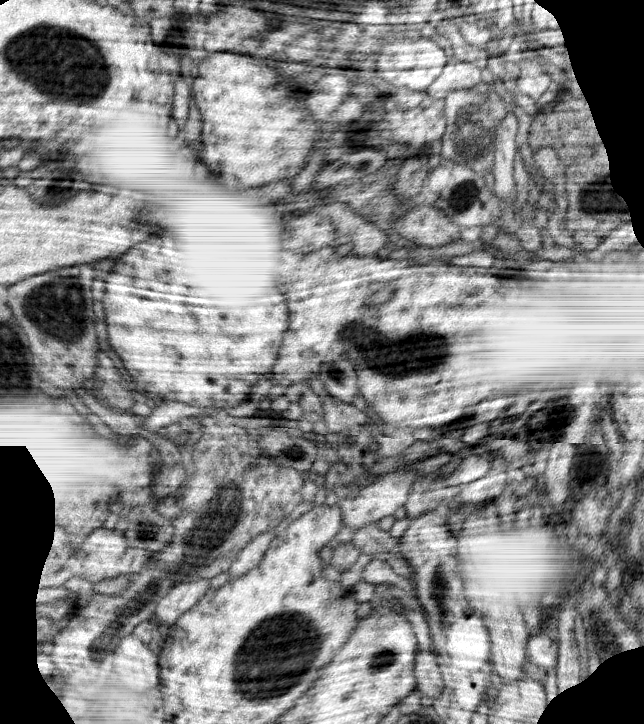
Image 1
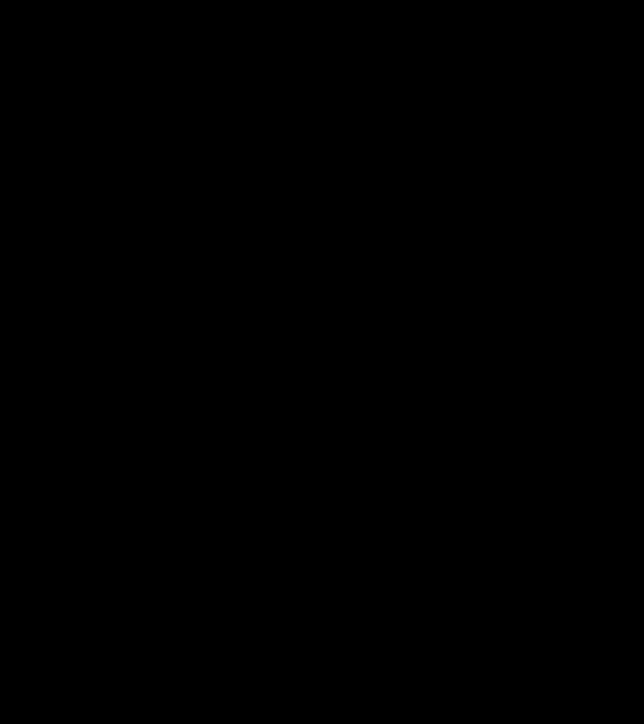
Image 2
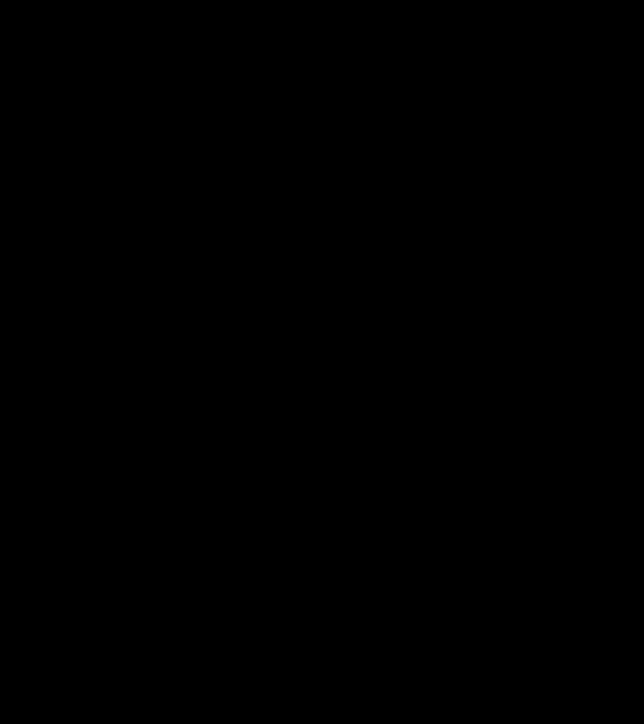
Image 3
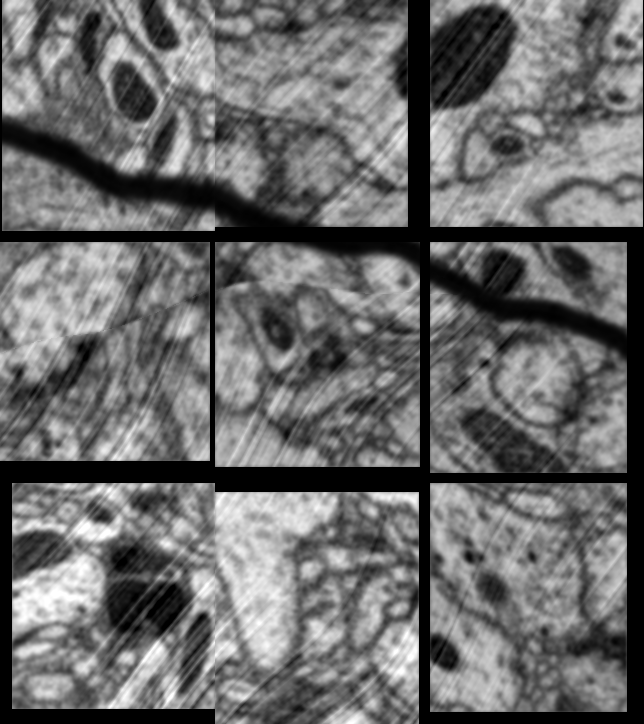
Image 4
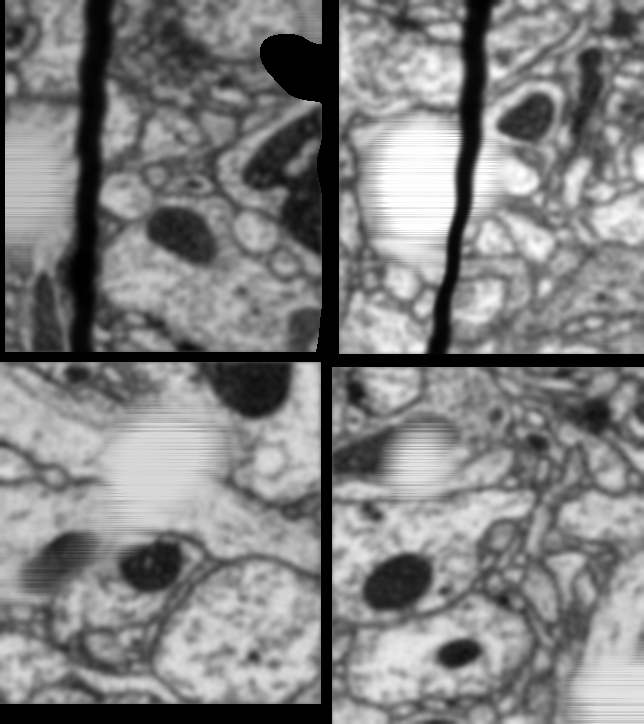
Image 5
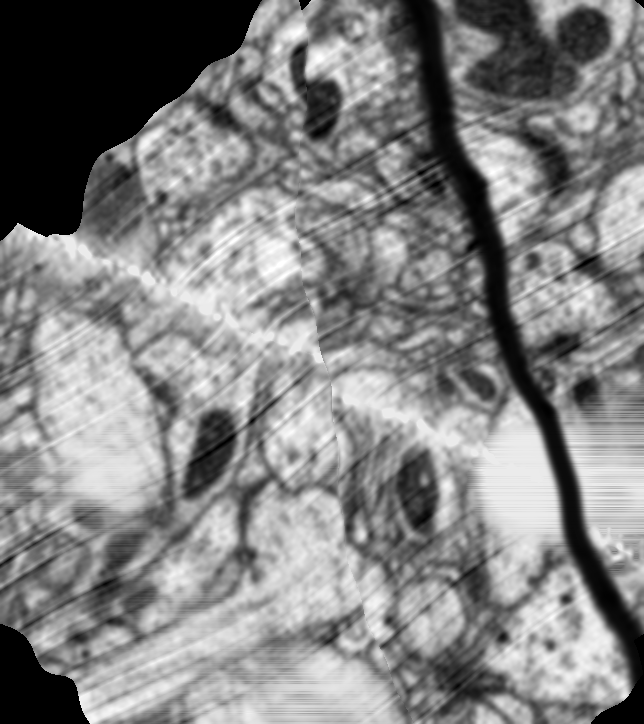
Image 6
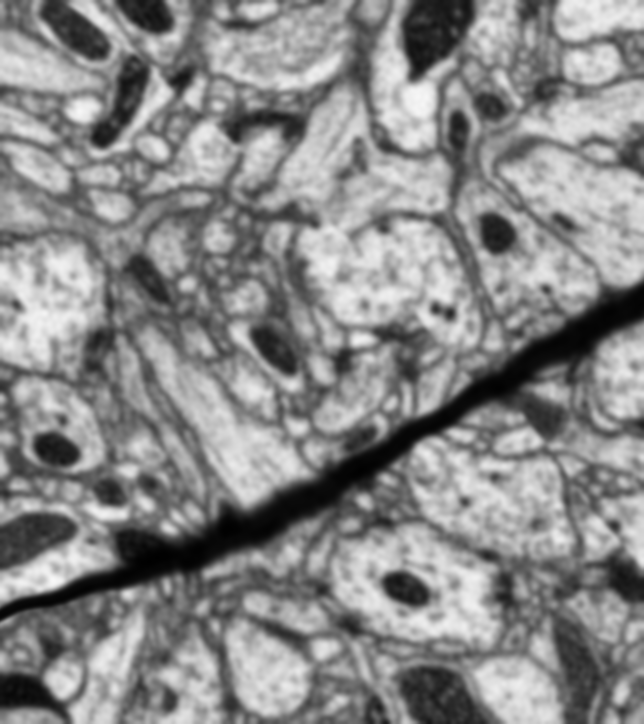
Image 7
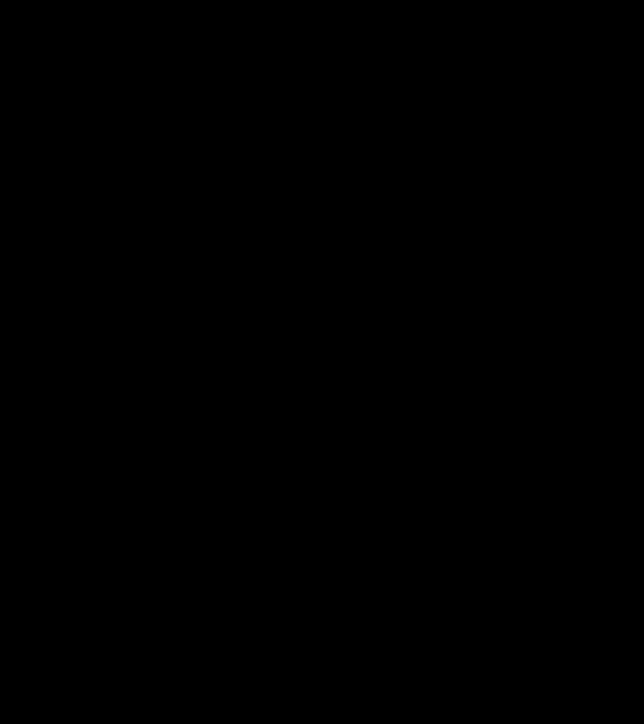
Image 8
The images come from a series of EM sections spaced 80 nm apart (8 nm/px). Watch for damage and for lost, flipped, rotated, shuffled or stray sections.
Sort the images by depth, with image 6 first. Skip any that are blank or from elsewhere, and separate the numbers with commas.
6, 7, 4, 5, 1

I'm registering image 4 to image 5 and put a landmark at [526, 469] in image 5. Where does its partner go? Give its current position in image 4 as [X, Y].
[380, 432]

